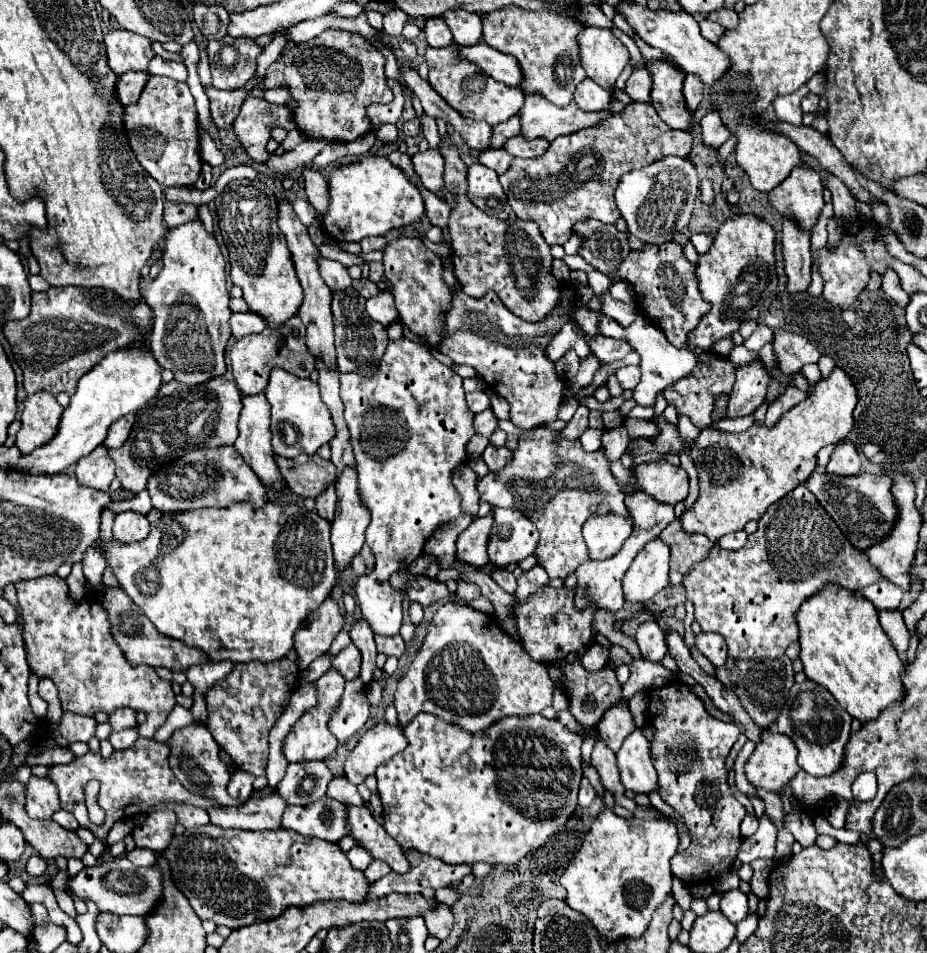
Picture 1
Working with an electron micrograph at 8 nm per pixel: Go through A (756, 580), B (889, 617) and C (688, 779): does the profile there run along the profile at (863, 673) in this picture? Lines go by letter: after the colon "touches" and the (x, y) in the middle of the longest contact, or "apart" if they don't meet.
A: touches (812, 595)
B: touches (887, 636)
C: apart

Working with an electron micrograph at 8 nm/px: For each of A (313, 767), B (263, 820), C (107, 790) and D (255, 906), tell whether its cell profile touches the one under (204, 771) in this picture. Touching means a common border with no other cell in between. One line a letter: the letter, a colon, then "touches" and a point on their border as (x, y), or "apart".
A: apart
B: touches (232, 805)
C: touches (183, 785)
D: apart

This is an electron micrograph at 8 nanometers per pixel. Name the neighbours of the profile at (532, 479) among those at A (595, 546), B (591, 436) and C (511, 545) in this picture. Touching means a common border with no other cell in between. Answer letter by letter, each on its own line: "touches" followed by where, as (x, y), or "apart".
A: touches (589, 518)
B: touches (585, 450)
C: touches (527, 519)

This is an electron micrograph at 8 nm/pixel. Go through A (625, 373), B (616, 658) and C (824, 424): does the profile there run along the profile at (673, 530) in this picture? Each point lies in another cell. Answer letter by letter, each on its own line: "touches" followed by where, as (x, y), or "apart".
A: apart
B: apart
C: touches (695, 533)

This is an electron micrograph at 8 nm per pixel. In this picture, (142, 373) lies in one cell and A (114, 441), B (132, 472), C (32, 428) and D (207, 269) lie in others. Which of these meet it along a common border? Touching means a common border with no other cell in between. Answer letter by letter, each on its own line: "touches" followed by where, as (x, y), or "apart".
A: touches (115, 422)
B: touches (150, 399)
C: touches (50, 439)
D: touches (154, 357)

